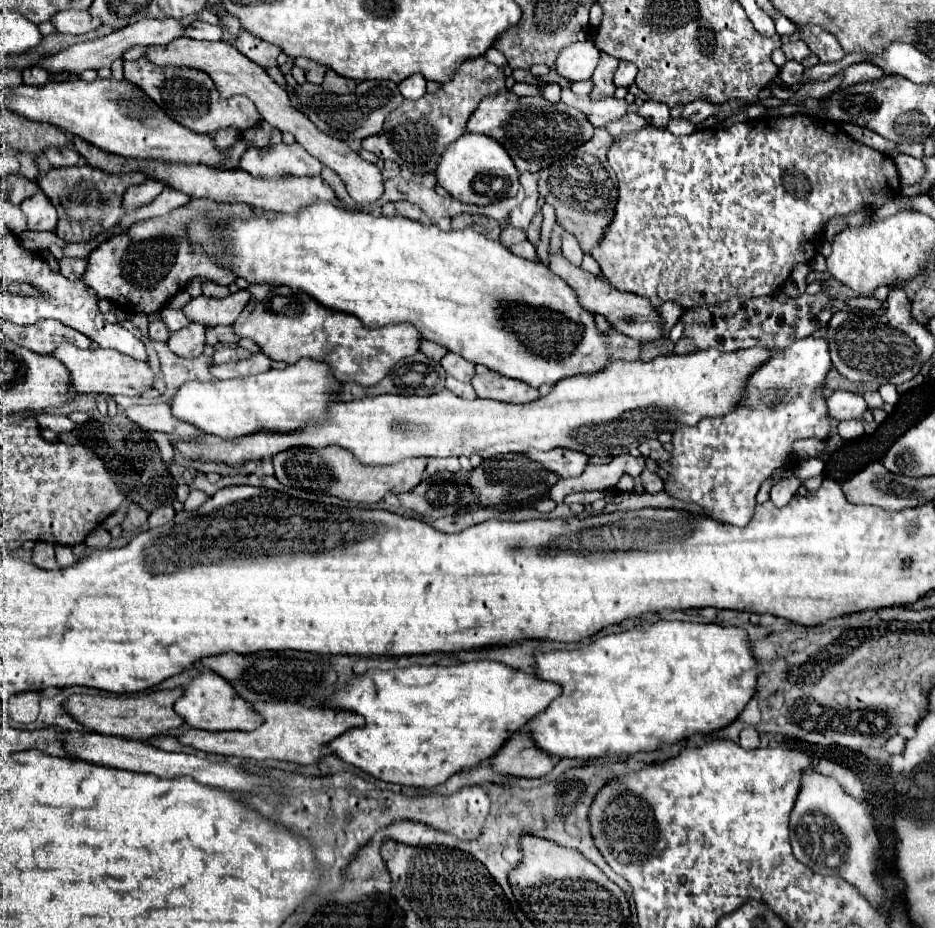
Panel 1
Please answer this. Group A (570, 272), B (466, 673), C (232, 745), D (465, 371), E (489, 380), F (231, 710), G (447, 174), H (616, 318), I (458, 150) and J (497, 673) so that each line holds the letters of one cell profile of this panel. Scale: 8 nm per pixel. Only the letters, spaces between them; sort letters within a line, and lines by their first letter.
A H
B J
C
D
E
F
G I

